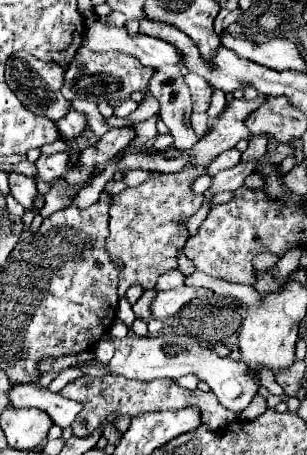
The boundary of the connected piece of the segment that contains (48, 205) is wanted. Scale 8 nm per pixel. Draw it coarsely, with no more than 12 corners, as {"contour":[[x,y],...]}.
{"contour":[[63,180],[53,184],[45,194],[41,216],[51,216],[53,212],[65,208],[59,188]]}

